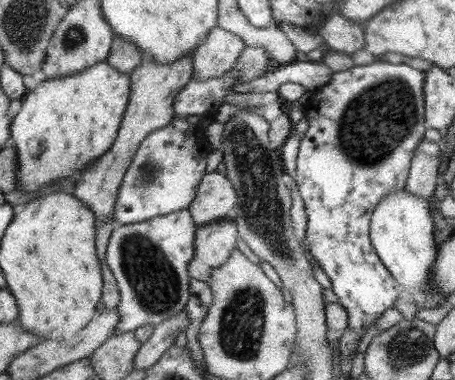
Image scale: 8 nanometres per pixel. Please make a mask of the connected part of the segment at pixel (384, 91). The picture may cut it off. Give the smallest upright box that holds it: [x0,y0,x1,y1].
[296,62,425,364]

